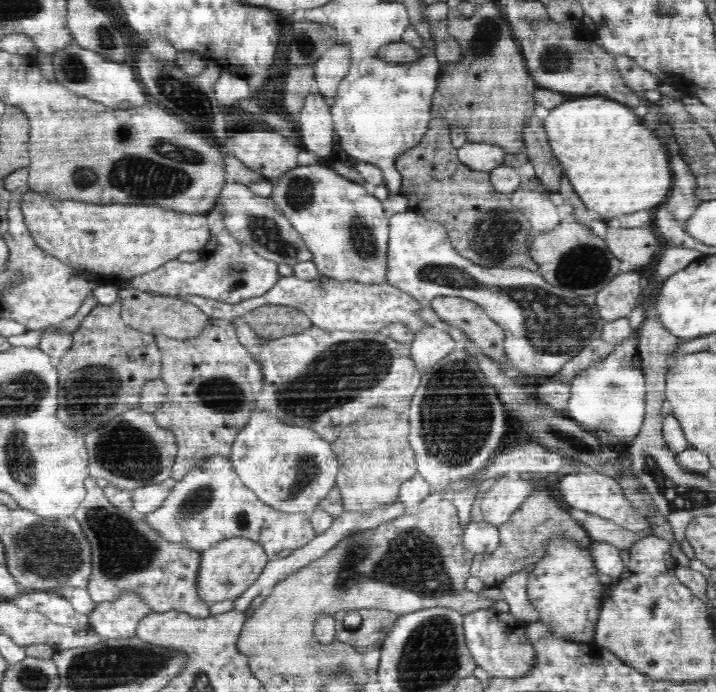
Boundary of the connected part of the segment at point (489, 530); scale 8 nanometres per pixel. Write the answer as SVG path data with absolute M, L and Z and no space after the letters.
M486 521L470 522L463 534L462 545L476 555L488 555L500 544L500 528Z

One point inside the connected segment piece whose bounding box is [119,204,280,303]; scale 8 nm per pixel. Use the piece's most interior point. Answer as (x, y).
(227, 270)

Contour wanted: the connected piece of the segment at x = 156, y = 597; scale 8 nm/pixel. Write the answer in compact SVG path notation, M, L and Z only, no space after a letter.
M88 476L85 482L86 496L79 504L74 516L80 523L80 528L90 541L92 551L92 576L90 576L88 590L94 602L110 603L116 601L125 593L136 593L153 612L186 612L192 617L211 617L210 607L202 597L199 597L198 568L200 568L201 554L194 548L186 547L185 544L174 543L160 536L158 531L146 523L145 515L130 510L120 510L112 505L106 498L102 488L96 484L93 476Z

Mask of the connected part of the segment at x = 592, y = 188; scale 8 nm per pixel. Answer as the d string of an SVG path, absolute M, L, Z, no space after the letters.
M586 96L578 100L566 101L556 110L550 110L545 119L545 130L551 148L562 164L566 176L570 178L576 194L582 198L588 210L598 212L604 218L614 218L620 214L630 214L662 204L675 182L669 150L655 130L640 124L640 118L632 108L615 100L604 100L602 96Z

